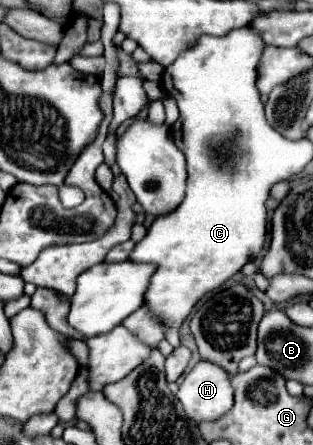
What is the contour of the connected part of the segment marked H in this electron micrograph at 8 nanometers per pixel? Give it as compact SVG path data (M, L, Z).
M201 360L183 378L177 398L193 422L217 420L233 408L231 376L223 368Z

